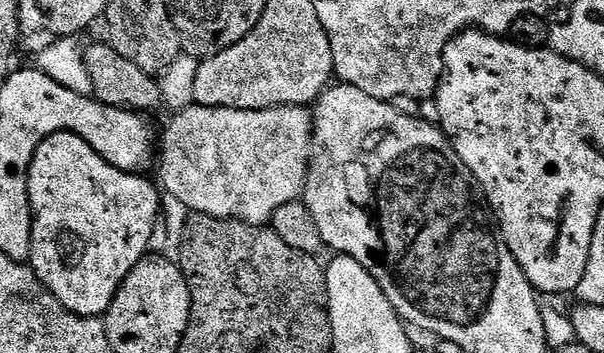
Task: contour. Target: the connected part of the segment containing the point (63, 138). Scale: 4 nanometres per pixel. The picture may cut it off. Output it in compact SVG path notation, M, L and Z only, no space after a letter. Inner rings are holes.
M58 131L55 135L50 135L45 141L41 141L41 145L31 162L29 181L27 182L29 185L29 201L31 202L31 257L29 265L35 270L35 276L43 282L45 289L49 289L49 293L53 293L53 297L57 297L57 301L61 301L61 305L65 305L65 309L90 319L106 316L109 305L113 301L117 289L125 281L127 274L148 254L149 237L153 233L155 223L160 222L161 191L154 182L152 183L142 174L130 175L128 171L122 171L113 165L109 165L86 141L71 131Z

